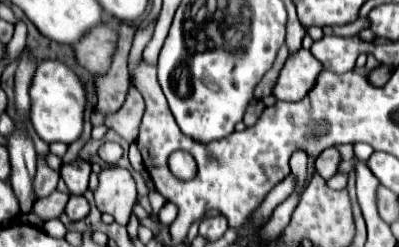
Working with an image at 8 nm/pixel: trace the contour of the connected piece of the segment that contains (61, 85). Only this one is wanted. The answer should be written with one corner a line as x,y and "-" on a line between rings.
57,60
41,62
31,80
31,124
39,138
47,144
65,142
71,144
81,136
83,130
83,110
85,110
85,90
79,78
65,64

